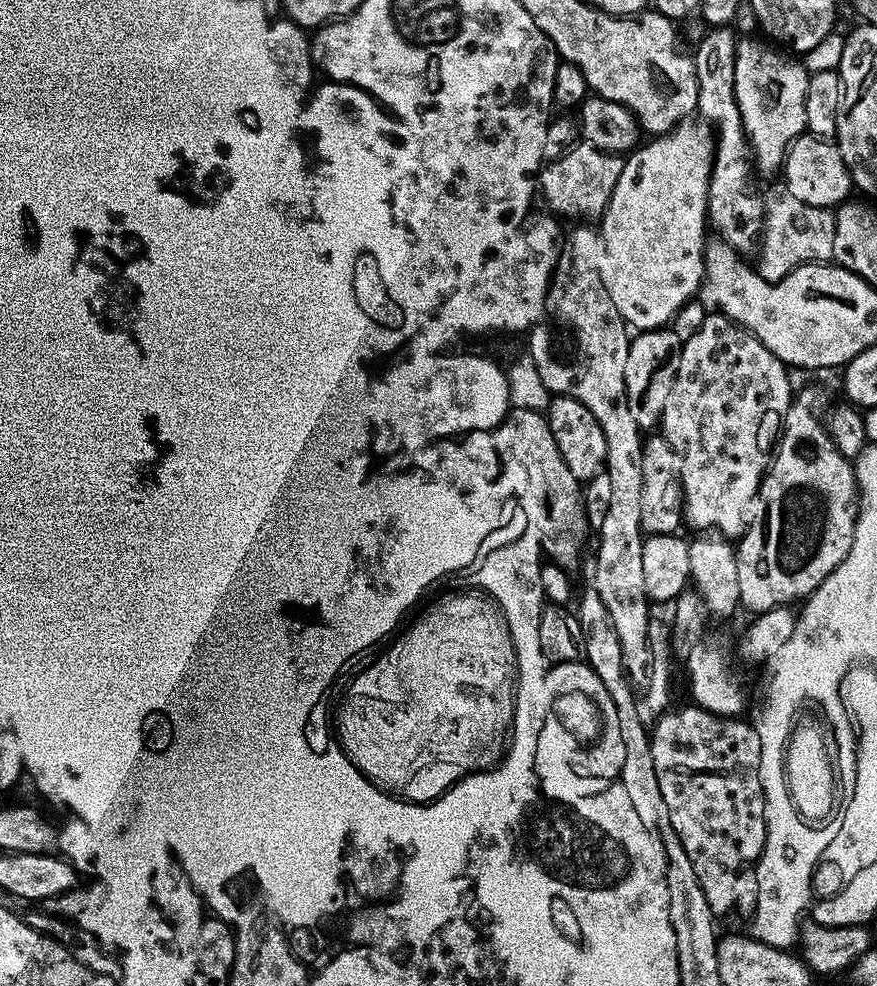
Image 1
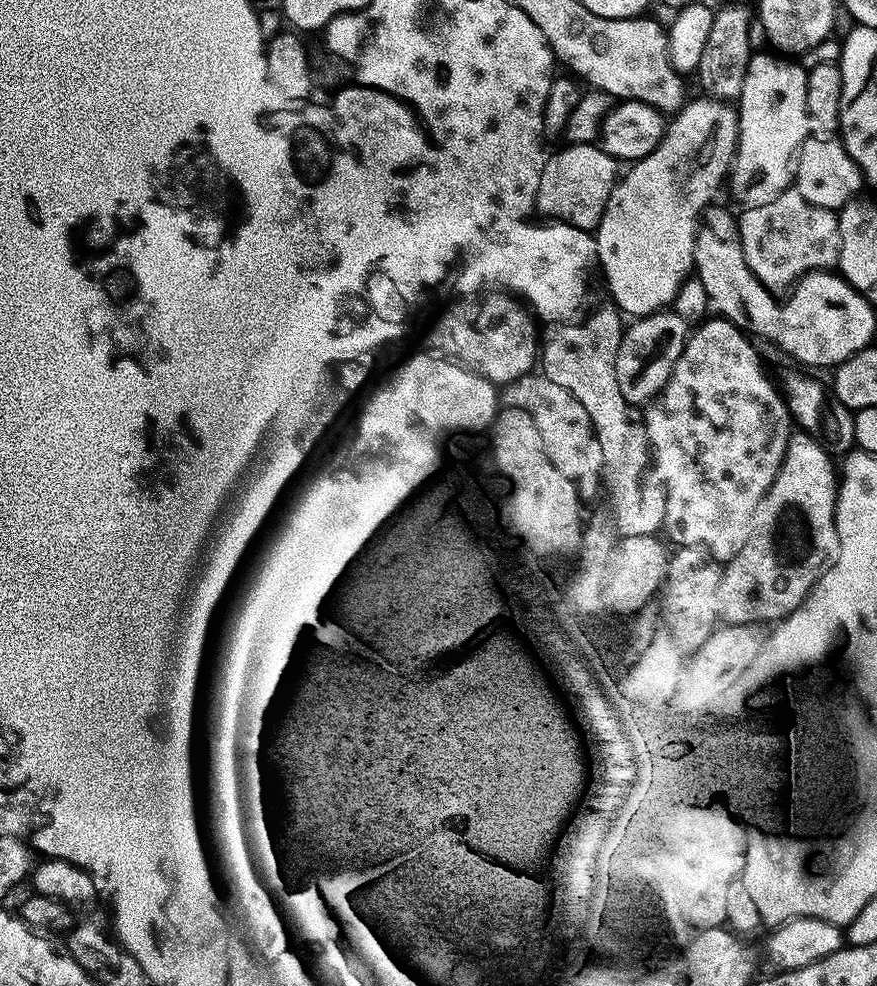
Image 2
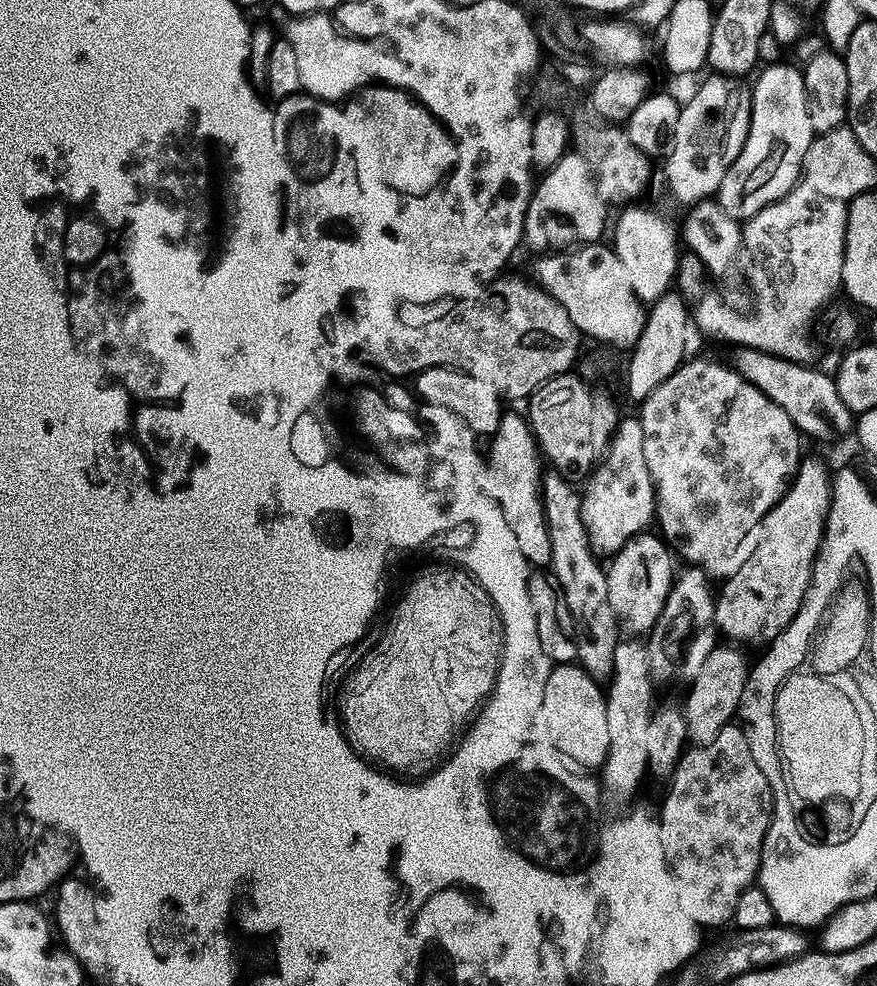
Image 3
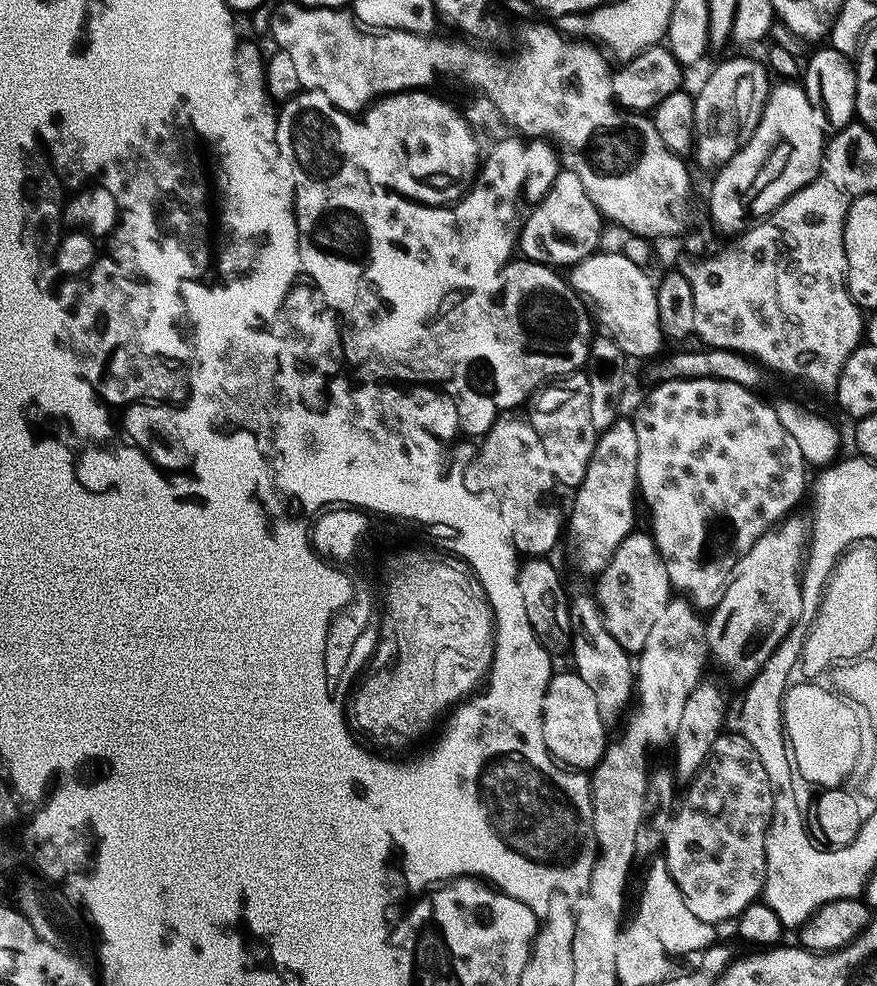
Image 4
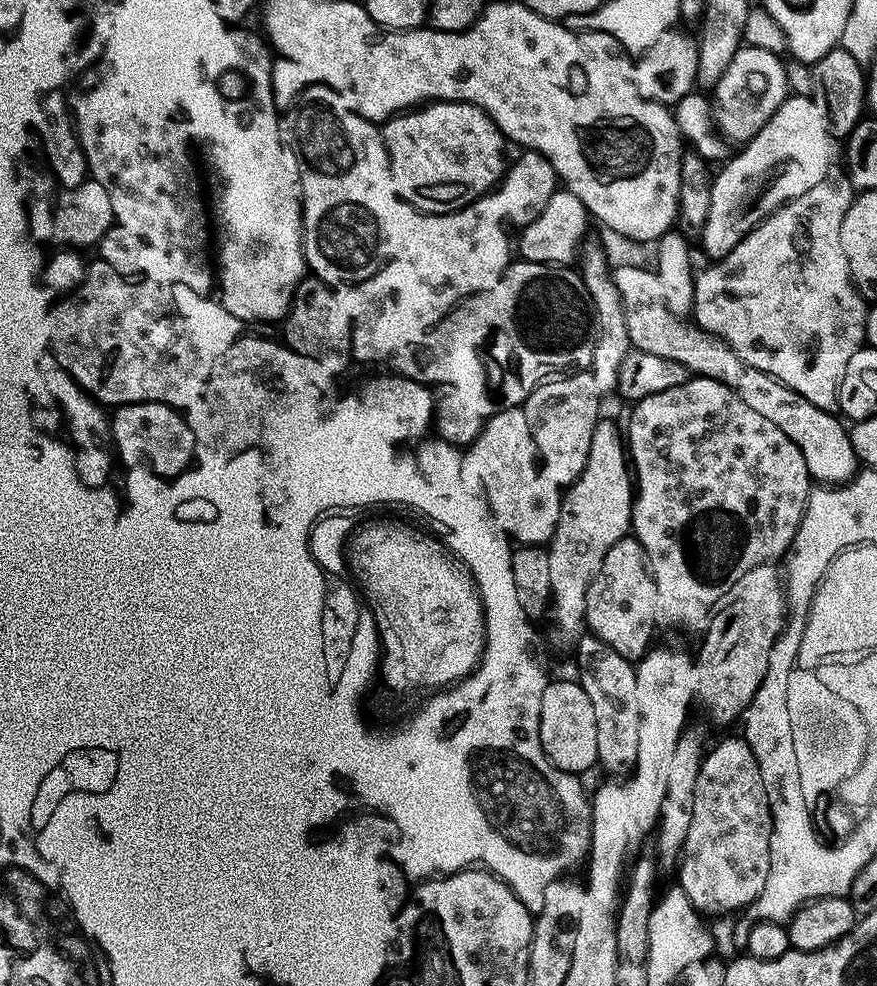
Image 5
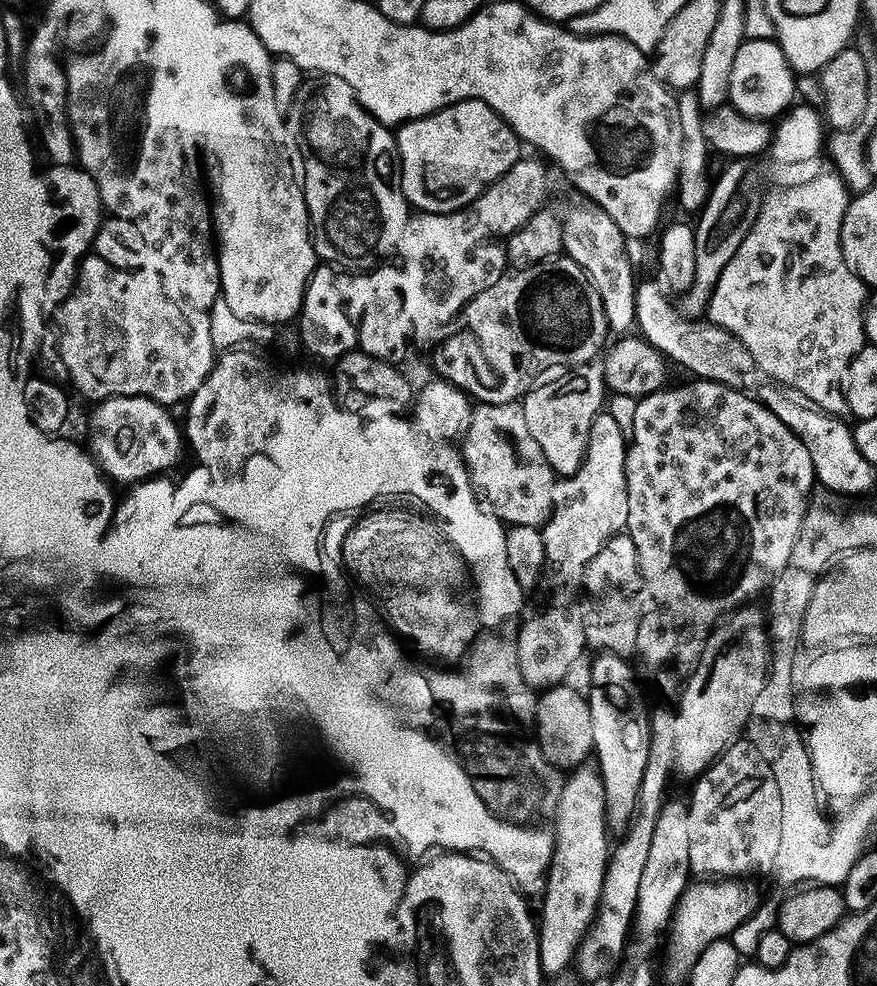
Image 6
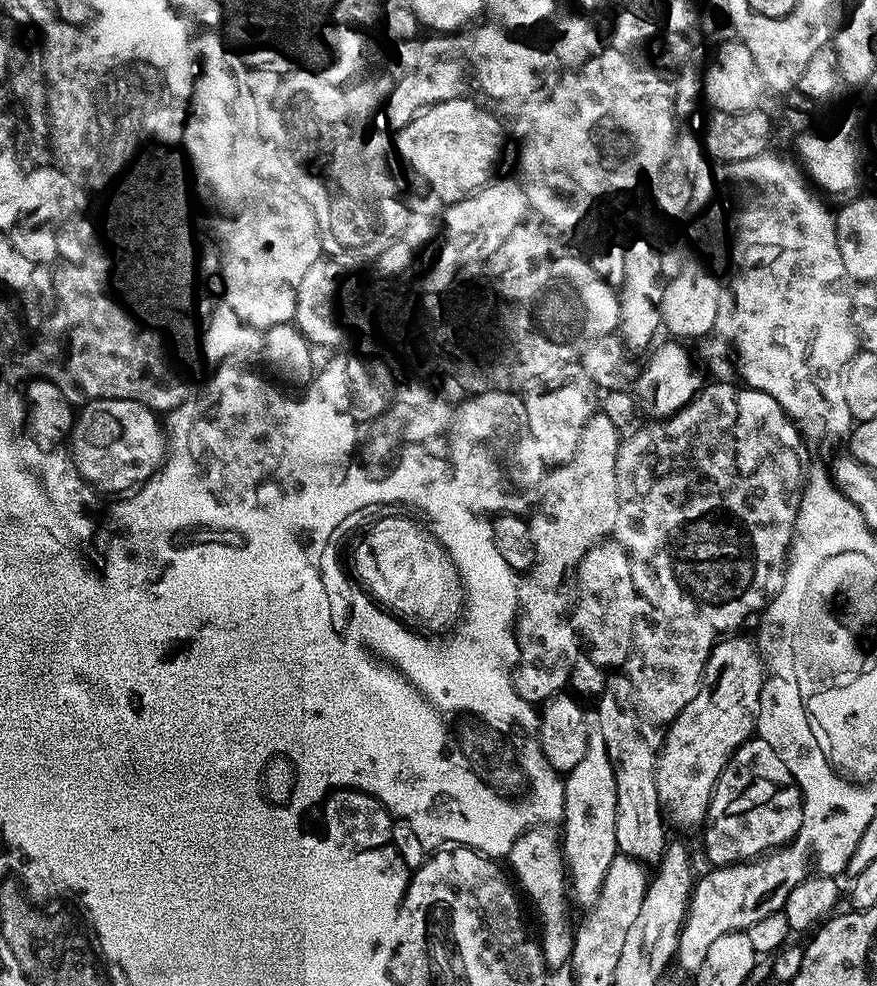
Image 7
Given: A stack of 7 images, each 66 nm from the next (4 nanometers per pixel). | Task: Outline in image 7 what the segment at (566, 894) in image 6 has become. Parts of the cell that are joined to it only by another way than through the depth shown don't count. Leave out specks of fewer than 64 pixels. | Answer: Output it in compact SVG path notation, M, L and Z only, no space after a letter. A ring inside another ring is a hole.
M582 754L578 766L574 766L563 777L564 782L564 819L562 825L562 853L566 865L566 876L570 881L570 896L583 906L591 906L599 893L603 876L611 860L617 856L615 844L615 776L608 776L608 782L600 782L600 764L586 764L587 754Z

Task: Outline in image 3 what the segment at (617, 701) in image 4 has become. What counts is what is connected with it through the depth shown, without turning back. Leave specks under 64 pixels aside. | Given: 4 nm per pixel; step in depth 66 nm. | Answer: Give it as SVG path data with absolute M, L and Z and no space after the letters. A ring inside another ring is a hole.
M550 472L550 475L547 473L542 480L544 516L548 532L552 534L550 570L561 588L571 614L577 642L577 663L592 680L604 682L613 675L617 643L616 636L610 630L612 607L606 594L605 569L589 545L589 536L581 520L581 495L573 485L568 489L568 508L564 508L564 488L569 485L570 482L557 472Z

